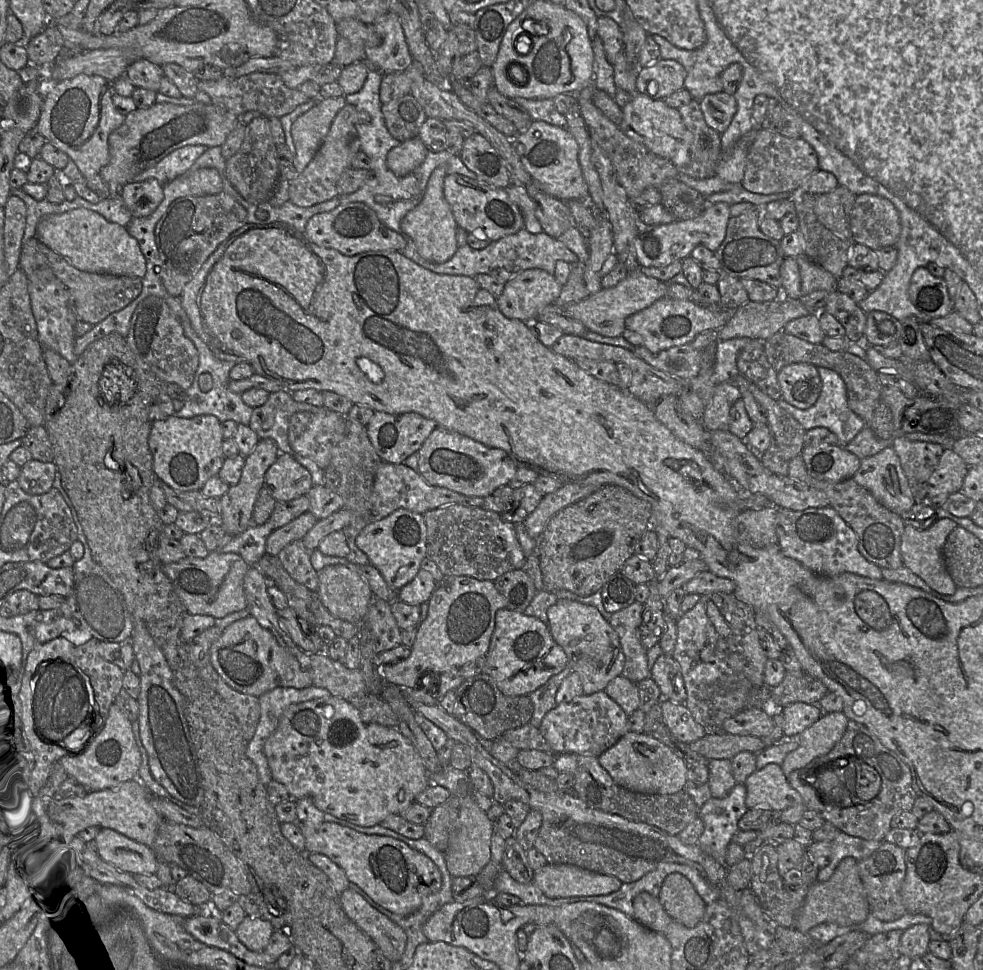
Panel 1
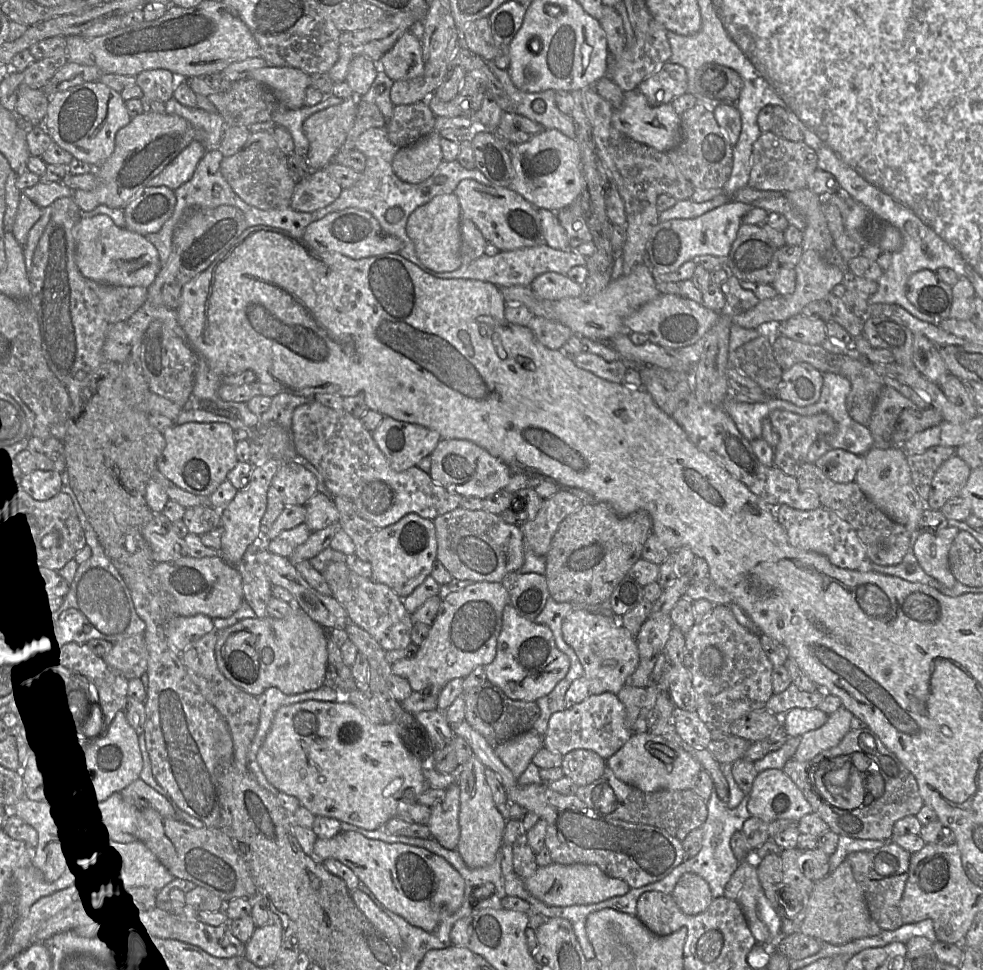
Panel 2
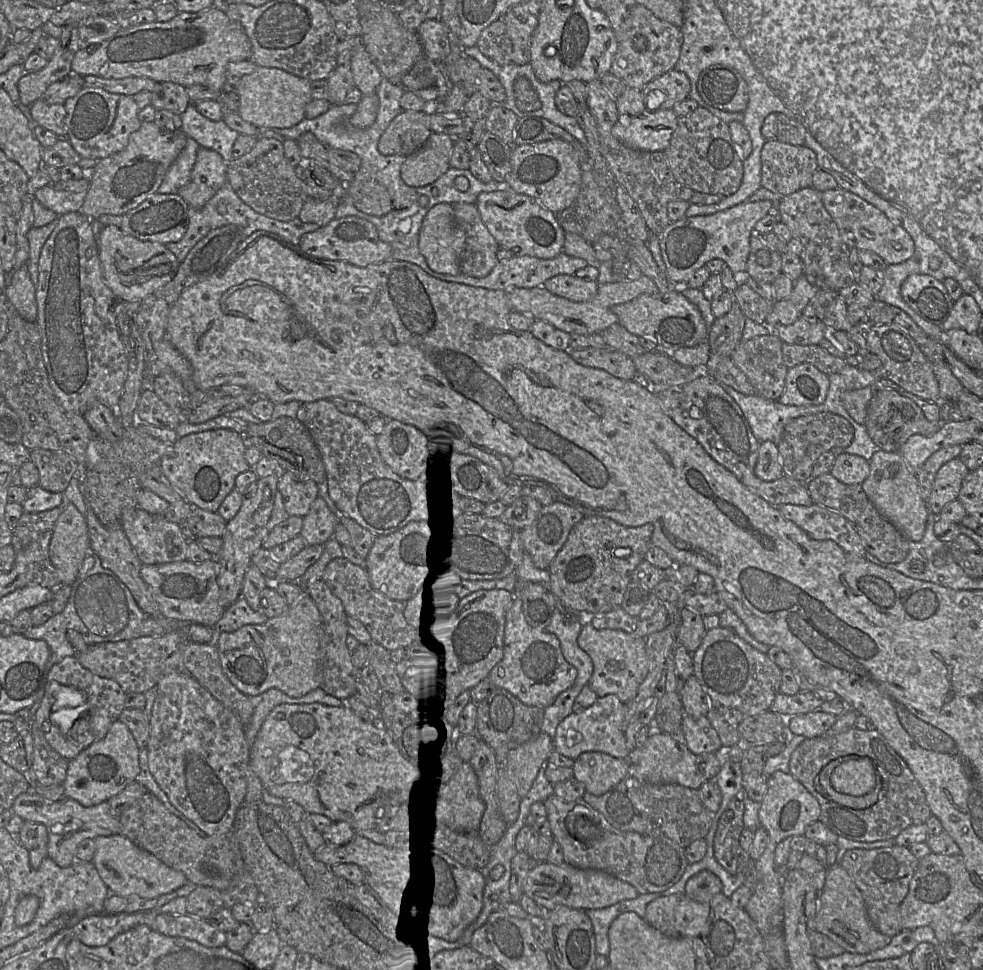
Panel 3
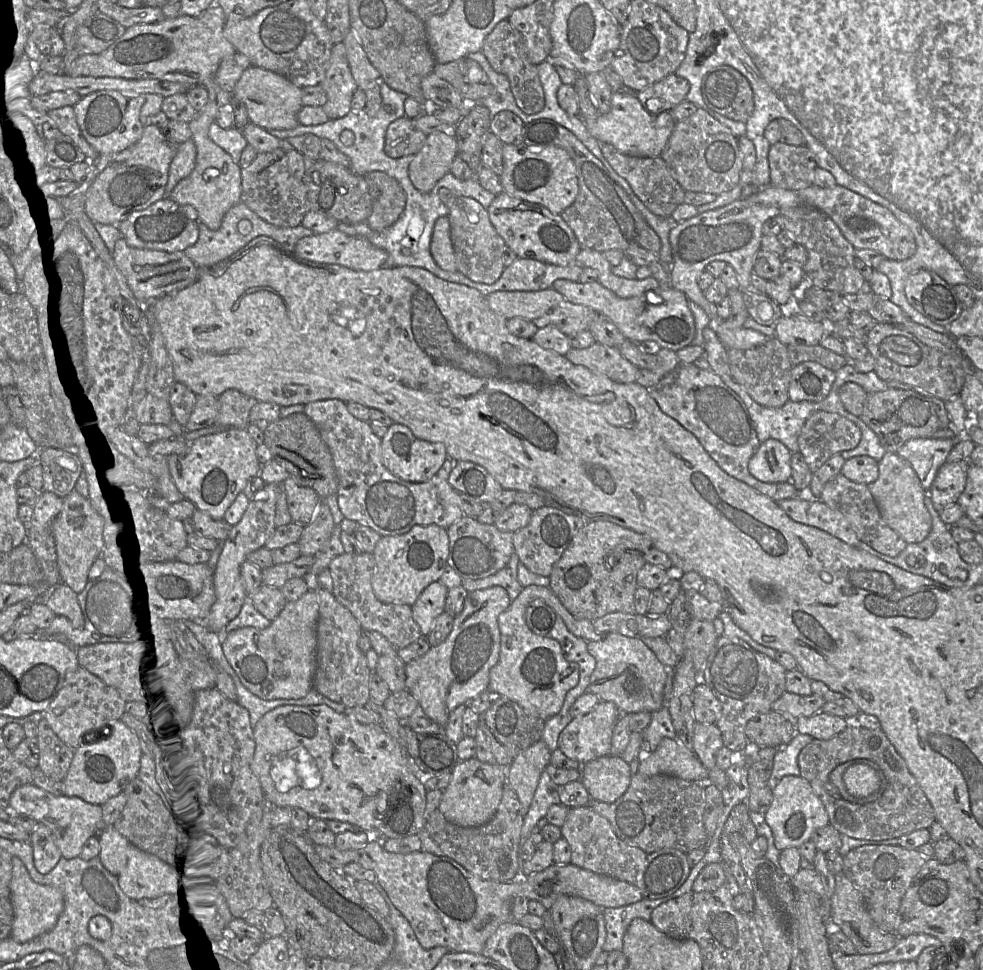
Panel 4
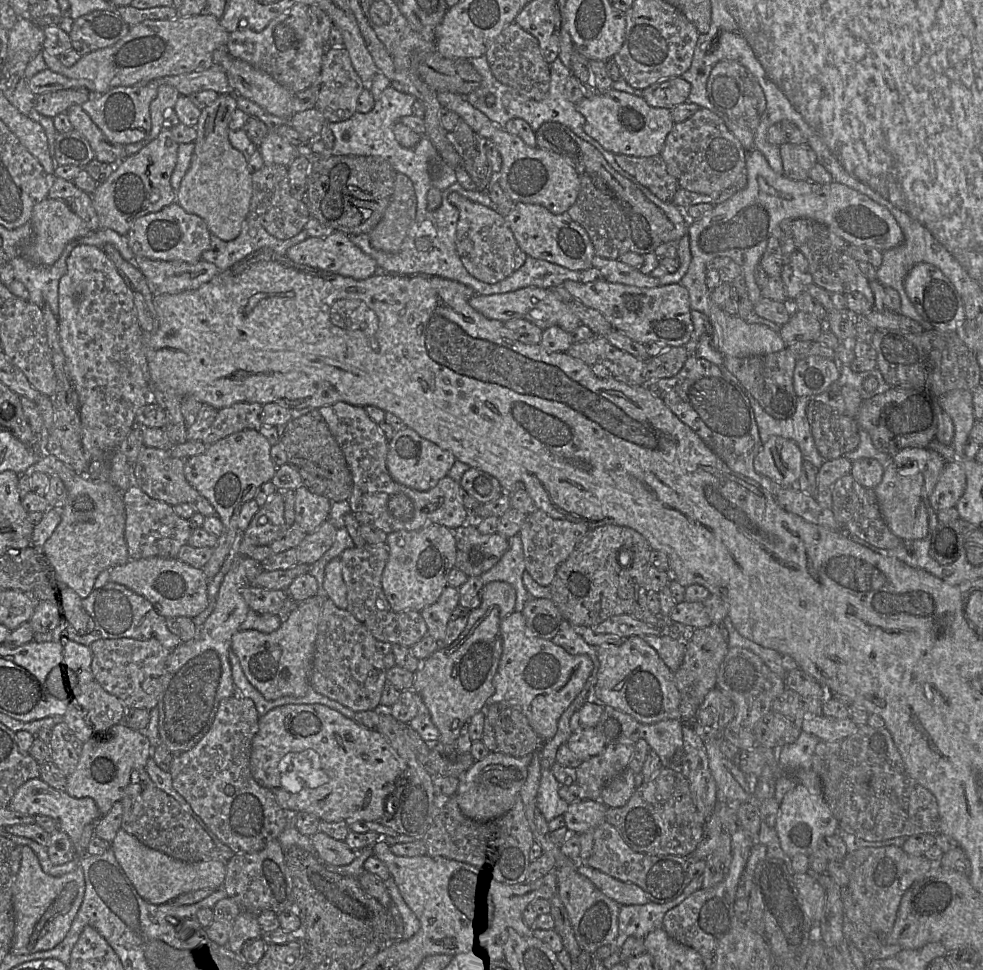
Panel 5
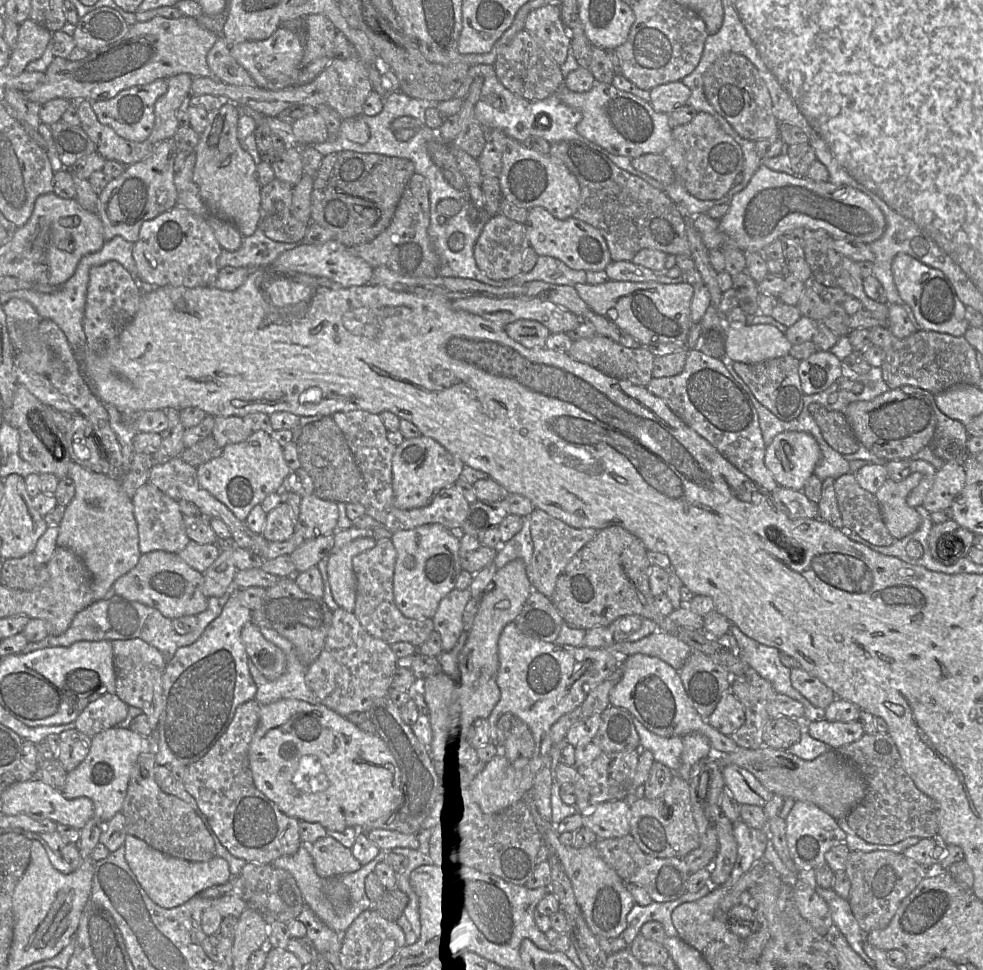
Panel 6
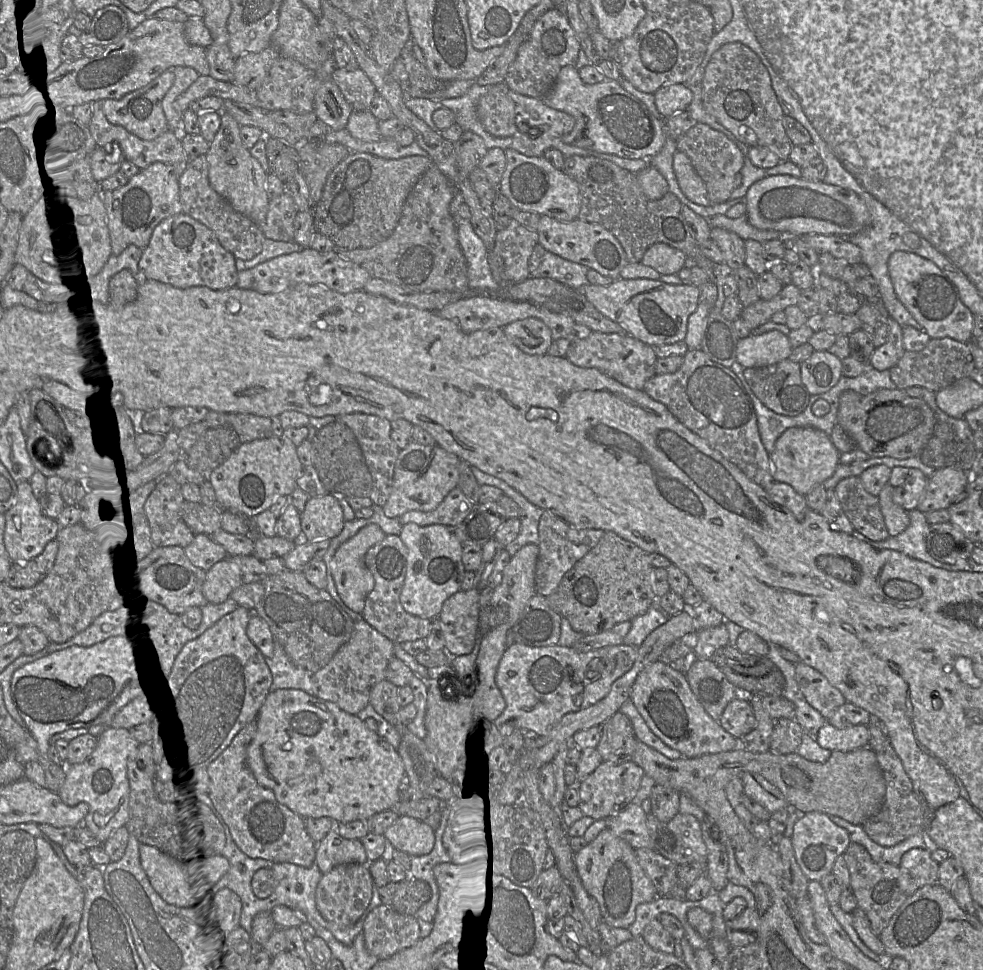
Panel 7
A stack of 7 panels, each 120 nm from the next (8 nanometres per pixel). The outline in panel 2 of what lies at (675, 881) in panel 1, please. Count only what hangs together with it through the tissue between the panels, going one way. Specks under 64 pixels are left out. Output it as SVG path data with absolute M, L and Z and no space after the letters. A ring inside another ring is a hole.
M694 873L683 874L671 895L680 910L691 916L706 911L714 899L709 884Z

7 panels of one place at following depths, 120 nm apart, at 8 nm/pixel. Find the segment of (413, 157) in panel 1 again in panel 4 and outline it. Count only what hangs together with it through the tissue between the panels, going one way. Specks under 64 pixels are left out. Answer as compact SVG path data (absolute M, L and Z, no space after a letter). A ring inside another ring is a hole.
M449 130L429 134L408 168L414 187L421 192L430 192L436 183L450 172L456 156L457 141Z

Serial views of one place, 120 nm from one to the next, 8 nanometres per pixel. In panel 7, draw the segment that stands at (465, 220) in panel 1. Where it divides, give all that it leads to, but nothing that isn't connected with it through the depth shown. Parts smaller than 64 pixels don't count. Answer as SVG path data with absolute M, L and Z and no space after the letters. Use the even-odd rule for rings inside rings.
M541 215L538 228L538 244L546 251L566 260L594 269L604 276L619 278L621 270L629 263L626 253L617 238L598 223L587 222L579 218L564 222L550 216Z

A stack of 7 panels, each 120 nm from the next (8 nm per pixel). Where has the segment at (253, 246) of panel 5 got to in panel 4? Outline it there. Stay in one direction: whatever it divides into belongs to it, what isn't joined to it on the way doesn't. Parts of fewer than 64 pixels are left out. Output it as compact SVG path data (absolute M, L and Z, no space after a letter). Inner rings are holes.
M242 202L237 203L227 211L218 230L209 229L201 221L198 223L198 228L199 238L197 242L194 245L186 248L184 250L184 253L199 267L199 269L209 268L219 263L220 261L227 259L258 236L270 237L275 242L277 242L285 251L294 252L296 243L301 238L314 234L311 229L305 228L302 225L289 228L278 227L270 224L258 217Z

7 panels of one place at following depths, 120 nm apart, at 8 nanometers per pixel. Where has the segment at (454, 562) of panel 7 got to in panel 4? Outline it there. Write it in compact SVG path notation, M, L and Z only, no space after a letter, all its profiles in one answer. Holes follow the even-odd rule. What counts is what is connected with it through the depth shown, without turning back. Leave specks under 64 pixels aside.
M415 525L405 534L381 537L372 552L375 567L371 585L375 596L385 604L412 606L421 592L444 573L448 553L447 530L438 525Z

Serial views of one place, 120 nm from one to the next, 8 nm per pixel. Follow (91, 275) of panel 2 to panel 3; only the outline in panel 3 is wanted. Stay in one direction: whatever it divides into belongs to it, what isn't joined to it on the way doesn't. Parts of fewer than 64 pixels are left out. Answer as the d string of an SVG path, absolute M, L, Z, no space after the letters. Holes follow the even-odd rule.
M107 225L97 236L103 278L114 295L125 301L143 301L175 276L180 262L165 245L141 241L119 227Z

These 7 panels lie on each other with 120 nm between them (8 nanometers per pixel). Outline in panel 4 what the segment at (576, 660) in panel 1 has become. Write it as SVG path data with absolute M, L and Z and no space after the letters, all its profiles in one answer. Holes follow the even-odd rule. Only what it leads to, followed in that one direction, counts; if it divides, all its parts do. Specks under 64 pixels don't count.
M608 633L599 641L587 642L587 650L596 661L596 667L590 676L588 691L596 695L600 701L614 703L622 714L653 713L666 705L664 688L670 670L660 663L655 653L641 639L619 633Z

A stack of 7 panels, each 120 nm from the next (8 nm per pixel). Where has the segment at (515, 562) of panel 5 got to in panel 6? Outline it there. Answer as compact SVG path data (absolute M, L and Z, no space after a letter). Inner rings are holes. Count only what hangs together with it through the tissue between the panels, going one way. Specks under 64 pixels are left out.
M529 516L522 518L522 529L511 540L503 543L497 551L493 562L498 570L516 559L521 559L525 564L528 564L531 560L533 542L531 538L530 520Z

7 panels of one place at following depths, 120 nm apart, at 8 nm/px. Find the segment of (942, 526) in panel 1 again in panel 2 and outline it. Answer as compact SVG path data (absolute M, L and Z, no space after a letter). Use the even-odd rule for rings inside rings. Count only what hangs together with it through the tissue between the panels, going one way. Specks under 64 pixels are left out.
M948 525L936 533L918 532L912 545L923 571L946 587L953 587L956 583L949 568L948 552L959 531L957 527Z

